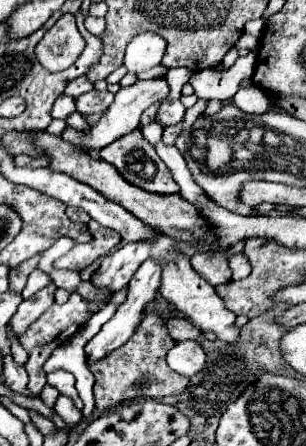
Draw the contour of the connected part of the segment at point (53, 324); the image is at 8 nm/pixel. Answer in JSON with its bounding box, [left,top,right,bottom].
[19,292,103,394]

